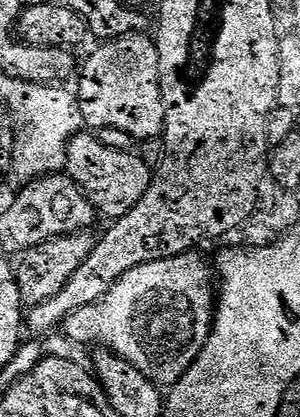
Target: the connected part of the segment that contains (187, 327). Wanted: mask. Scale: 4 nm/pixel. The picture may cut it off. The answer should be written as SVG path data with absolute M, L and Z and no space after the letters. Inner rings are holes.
M193 249L180 255L158 259L134 266L97 299L102 305L116 301L116 344L111 350L129 361L151 383L162 389L176 384L198 358L212 331L215 312L216 289L214 269L210 259L201 250Z

